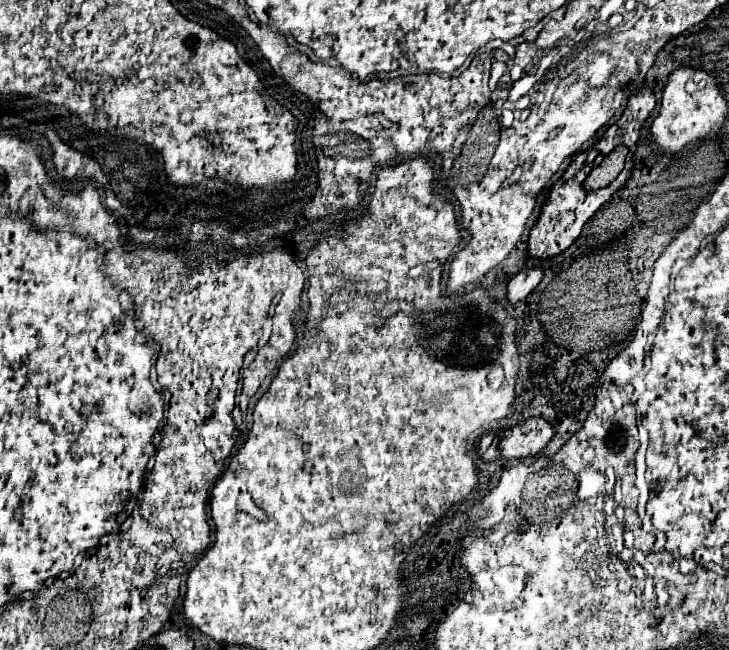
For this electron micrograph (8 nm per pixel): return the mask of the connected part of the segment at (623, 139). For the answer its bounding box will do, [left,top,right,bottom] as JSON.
[596,89,656,155]

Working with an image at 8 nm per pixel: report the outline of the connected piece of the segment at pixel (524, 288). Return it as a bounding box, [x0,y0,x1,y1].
[506,267,542,305]

